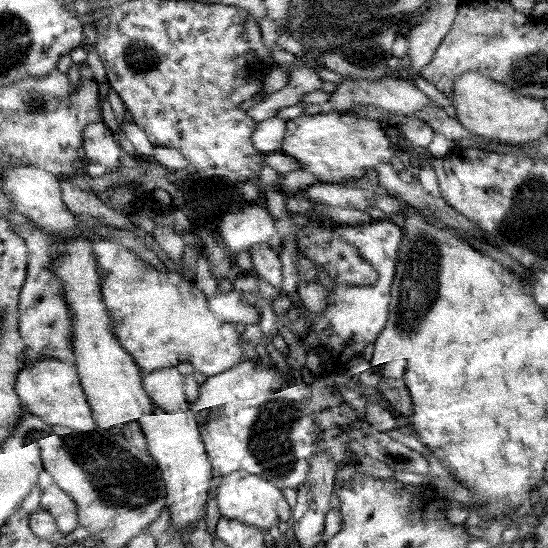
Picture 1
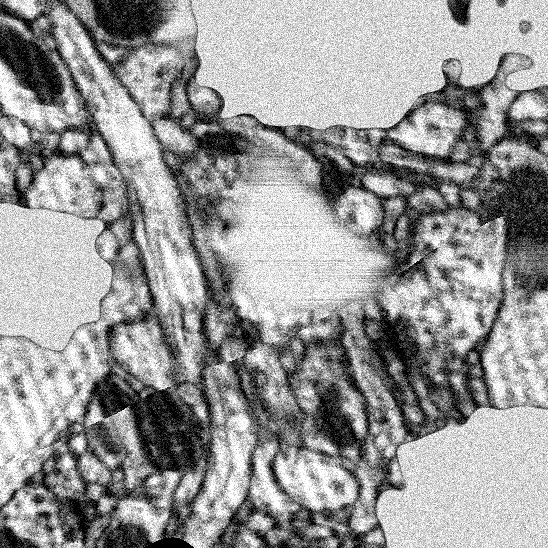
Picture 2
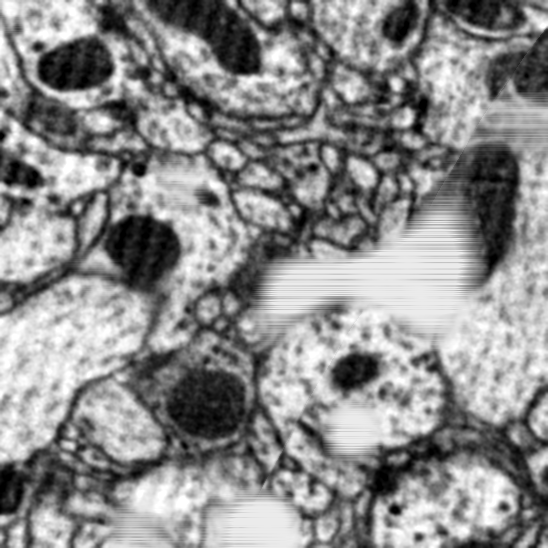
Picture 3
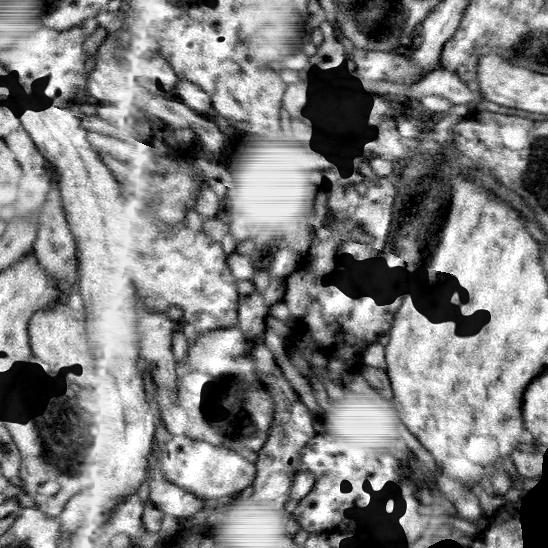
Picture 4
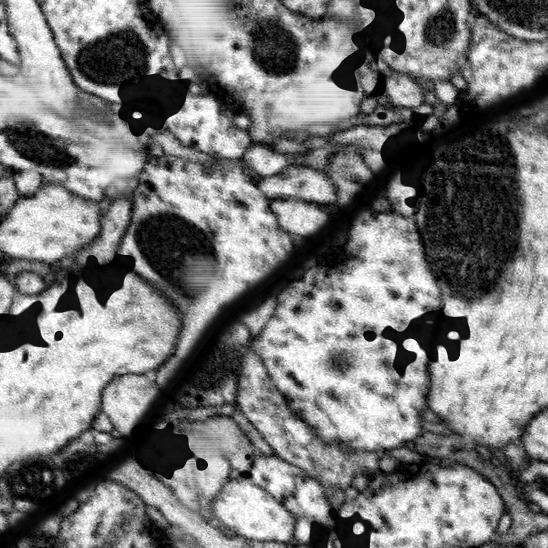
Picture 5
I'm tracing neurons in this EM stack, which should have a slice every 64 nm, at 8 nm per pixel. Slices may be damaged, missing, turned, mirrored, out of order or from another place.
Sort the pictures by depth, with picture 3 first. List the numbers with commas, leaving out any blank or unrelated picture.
3, 5, 2, 4, 1

